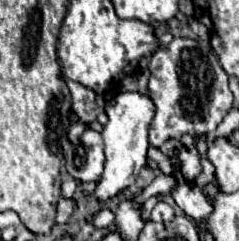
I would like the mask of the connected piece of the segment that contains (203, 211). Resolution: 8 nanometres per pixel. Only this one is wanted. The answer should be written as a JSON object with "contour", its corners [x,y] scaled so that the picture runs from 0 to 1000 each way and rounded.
{"contour":[[[732,763],[715,788],[732,846],[808,913],[849,913],[883,880],[883,846],[858,830],[849,797],[799,763]]]}

